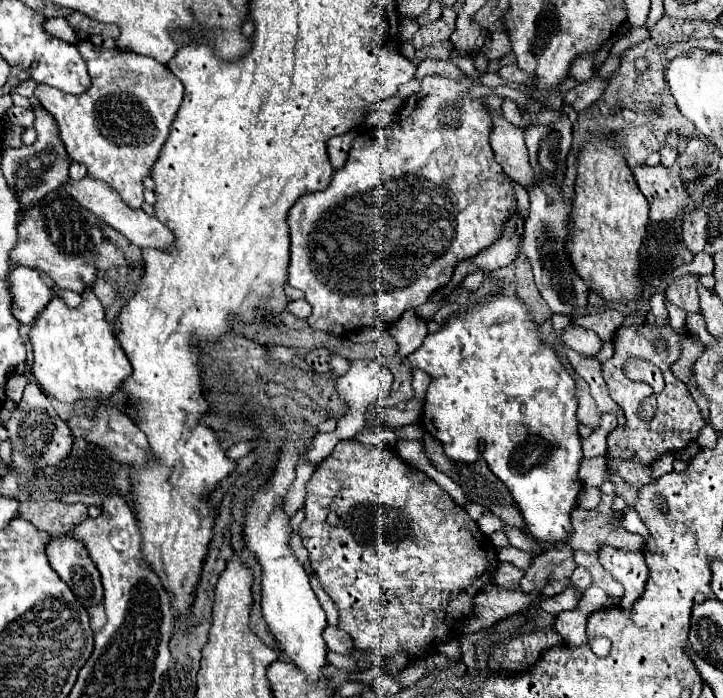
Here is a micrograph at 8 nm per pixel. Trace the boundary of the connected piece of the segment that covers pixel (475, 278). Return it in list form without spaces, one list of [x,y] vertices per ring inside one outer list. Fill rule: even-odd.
[[[477,271],[475,273],[471,273],[470,275],[467,275],[467,277],[464,280],[465,281],[463,281],[461,283],[462,289],[475,291],[480,287],[480,285],[482,284],[482,282],[484,280],[483,272],[482,271]],[[471,285],[472,285],[472,287],[470,289]]]

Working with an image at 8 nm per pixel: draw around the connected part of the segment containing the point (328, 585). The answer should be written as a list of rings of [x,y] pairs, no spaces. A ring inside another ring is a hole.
[[[341,440],[335,446],[335,450],[331,452],[331,456],[327,456],[319,464],[317,472],[307,482],[305,520],[301,522],[299,532],[301,532],[303,546],[309,550],[309,562],[313,566],[315,576],[319,578],[323,590],[331,596],[331,600],[335,602],[335,606],[339,610],[339,626],[353,638],[355,648],[371,650],[371,652],[383,656],[385,660],[389,660],[397,652],[405,652],[407,656],[419,656],[423,652],[435,650],[435,646],[441,644],[441,642],[459,638],[461,636],[459,634],[461,632],[459,630],[459,616],[471,614],[473,596],[485,584],[491,582],[495,566],[499,564],[497,552],[495,552],[495,546],[491,544],[491,540],[487,536],[483,536],[483,532],[479,530],[477,522],[473,522],[469,518],[469,514],[465,512],[465,508],[455,504],[453,498],[443,488],[439,488],[439,484],[435,484],[421,470],[417,470],[417,468],[409,466],[407,462],[403,462],[401,456],[397,454],[397,450],[393,450],[393,448],[379,448],[379,446],[365,446],[365,444],[355,442],[355,440]],[[329,512],[335,512],[339,516],[339,522],[335,526],[329,526],[329,522],[327,522],[327,514]]]

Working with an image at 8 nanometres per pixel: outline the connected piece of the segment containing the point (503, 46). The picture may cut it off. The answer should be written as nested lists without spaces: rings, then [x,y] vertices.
[[[493,34],[493,40],[491,44],[483,44],[481,52],[489,58],[489,60],[497,60],[497,58],[503,58],[507,54],[511,54],[511,44],[509,44],[509,38],[505,34]]]

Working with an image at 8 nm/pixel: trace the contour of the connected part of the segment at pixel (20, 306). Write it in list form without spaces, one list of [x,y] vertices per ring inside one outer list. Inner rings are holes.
[[[17,266],[9,270],[7,276],[9,292],[13,298],[11,312],[17,316],[21,324],[31,324],[35,316],[45,308],[45,304],[53,298],[49,286],[41,280],[39,270],[31,270],[25,266]]]

